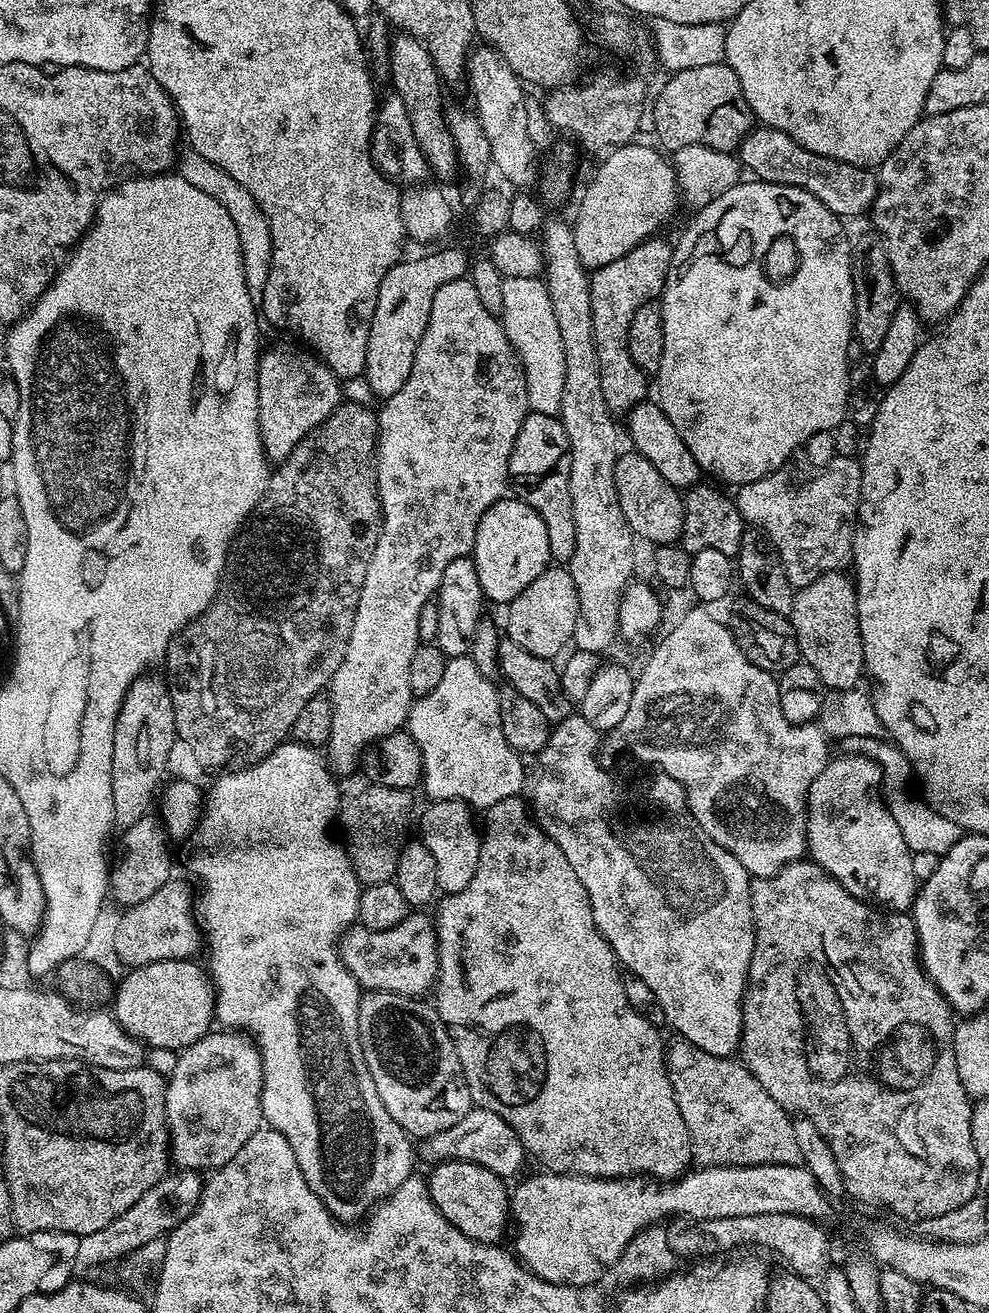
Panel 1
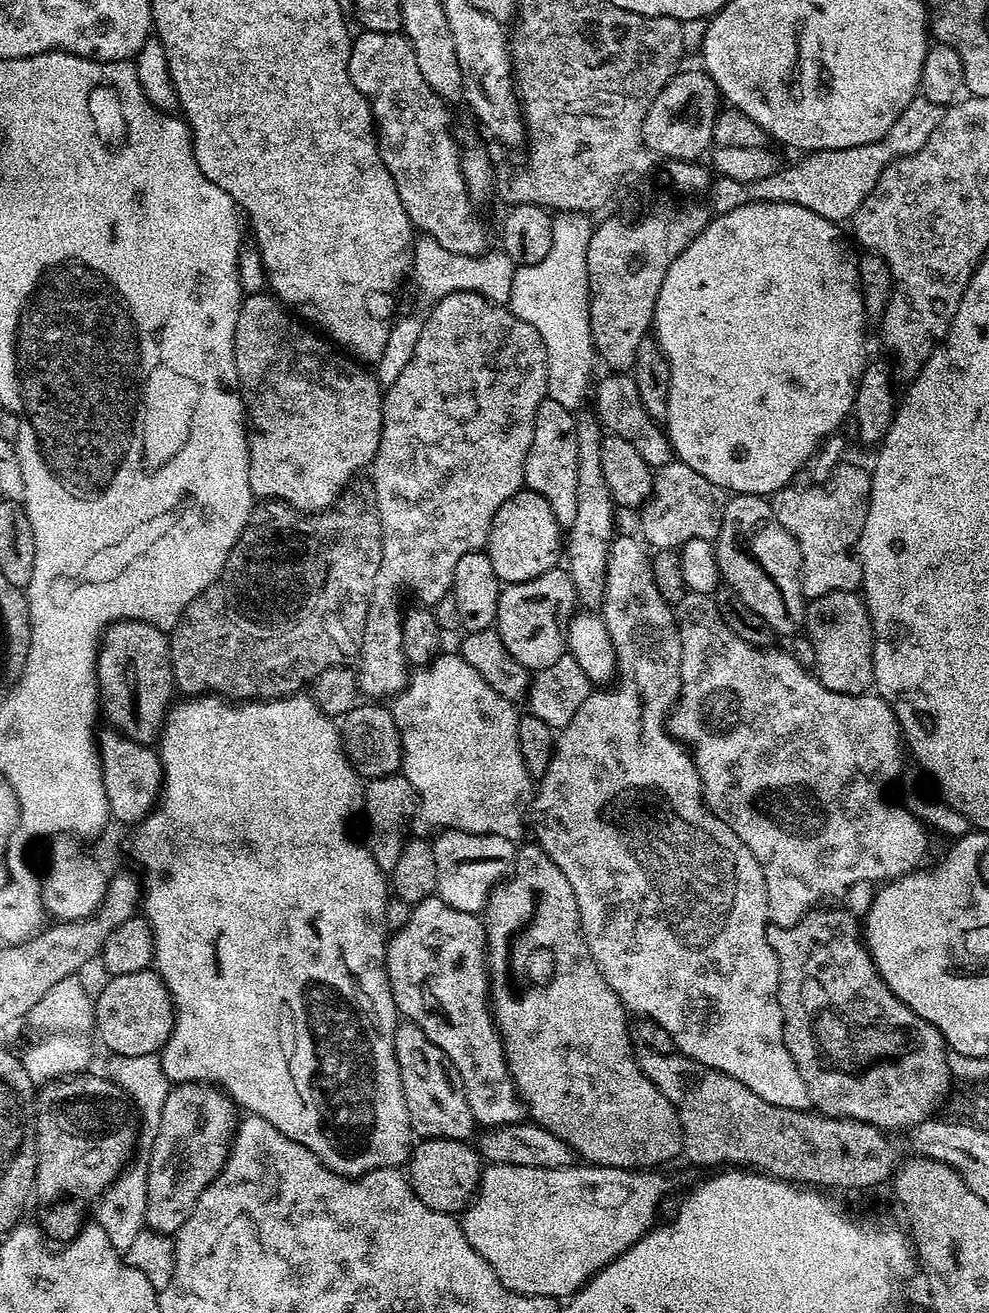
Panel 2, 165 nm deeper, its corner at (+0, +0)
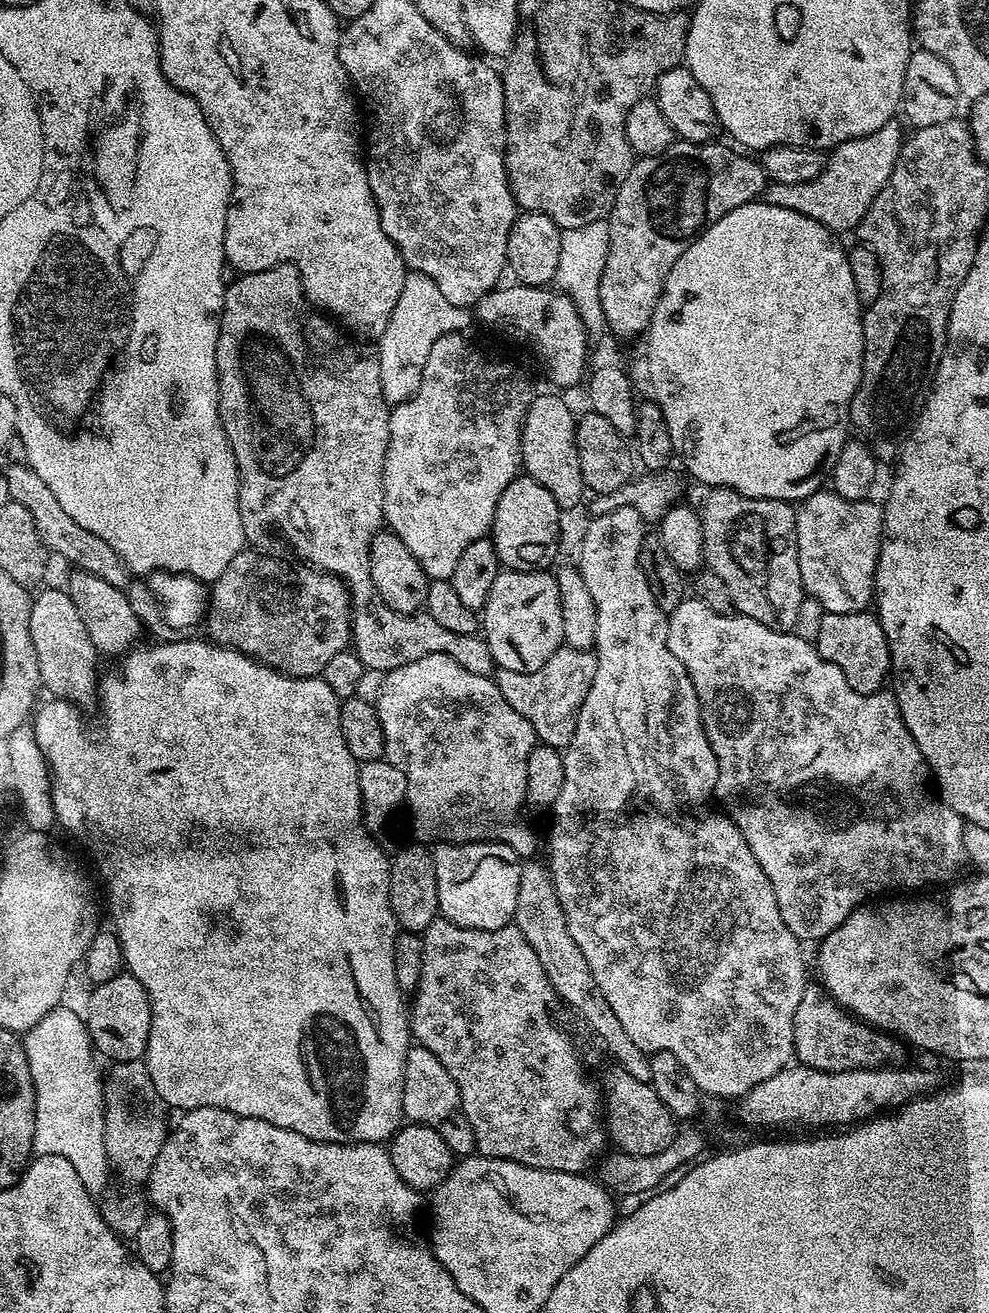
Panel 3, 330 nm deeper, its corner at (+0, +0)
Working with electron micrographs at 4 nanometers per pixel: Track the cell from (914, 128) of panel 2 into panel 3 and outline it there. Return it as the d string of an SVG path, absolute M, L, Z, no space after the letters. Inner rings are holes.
M894 118L874 134L842 142L837 148L831 149L818 178L793 184L769 183L764 189L763 203L782 206L782 210L806 214L806 218L814 218L814 222L826 226L834 234L848 232L851 228L852 231L859 229L866 210L870 210L874 198L878 198L882 186L886 186L898 162L900 148L905 139L906 132L900 129L899 119Z

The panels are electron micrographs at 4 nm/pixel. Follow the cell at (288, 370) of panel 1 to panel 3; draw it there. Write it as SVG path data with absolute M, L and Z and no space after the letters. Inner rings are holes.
M279 264L261 272L246 272L237 275L233 284L224 289L224 308L220 311L220 333L216 347L216 369L218 370L218 384L220 390L220 421L224 424L226 438L232 447L236 459L236 469L240 475L238 486L238 514L242 518L242 530L245 541L252 542L259 536L267 534L271 528L277 528L286 539L292 543L292 548L297 552L299 559L310 562L311 567L328 572L332 576L339 576L345 586L352 602L352 638L351 647L356 657L360 659L365 669L372 668L377 674L394 670L398 666L406 666L406 662L418 662L418 658L426 658L426 654L446 654L454 658L466 670L474 674L492 676L494 665L490 646L480 634L453 634L443 626L438 626L434 618L421 610L411 616L402 614L398 610L390 610L386 602L378 594L374 586L374 578L370 578L370 542L381 531L384 524L384 459L390 438L388 414L390 406L382 394L382 378L380 377L380 362L375 355L367 356L359 352L350 341L349 337L325 313L315 309L302 295L304 287L300 281L300 271L293 264Z

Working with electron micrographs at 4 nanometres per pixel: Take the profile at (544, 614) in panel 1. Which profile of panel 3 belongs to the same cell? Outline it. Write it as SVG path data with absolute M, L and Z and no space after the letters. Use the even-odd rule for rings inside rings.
M502 570L490 586L490 598L486 598L482 609L482 635L490 646L493 665L497 669L533 672L538 666L546 666L550 658L564 644L564 627L562 626L562 598L560 587L551 571L514 572Z

